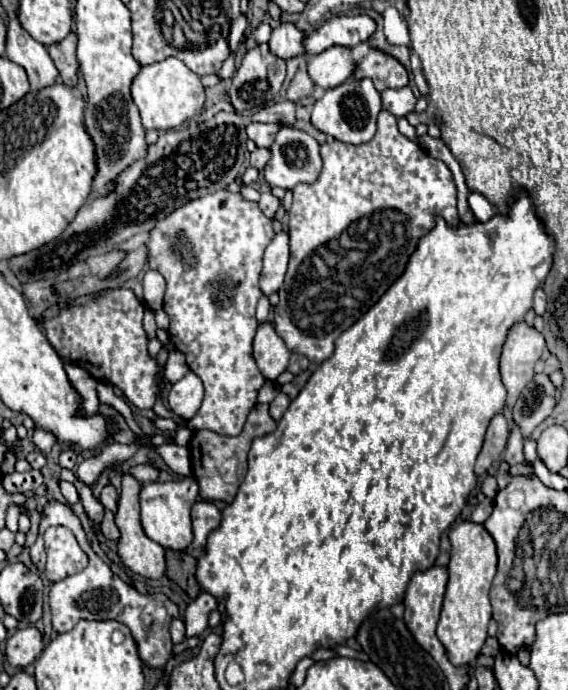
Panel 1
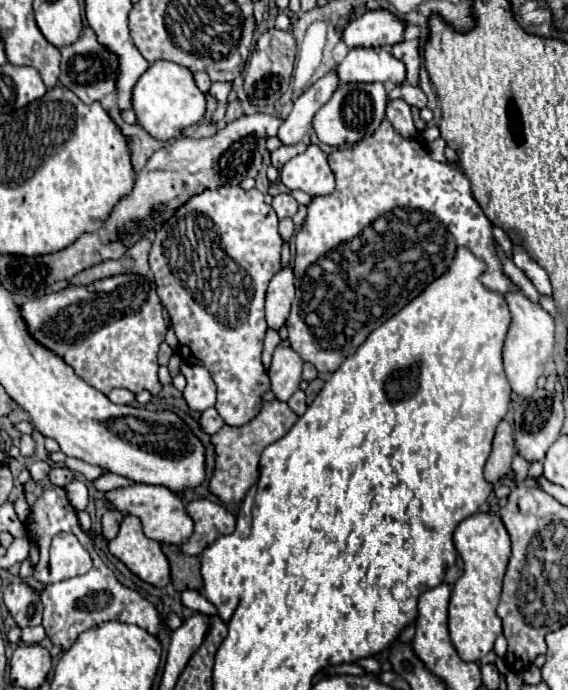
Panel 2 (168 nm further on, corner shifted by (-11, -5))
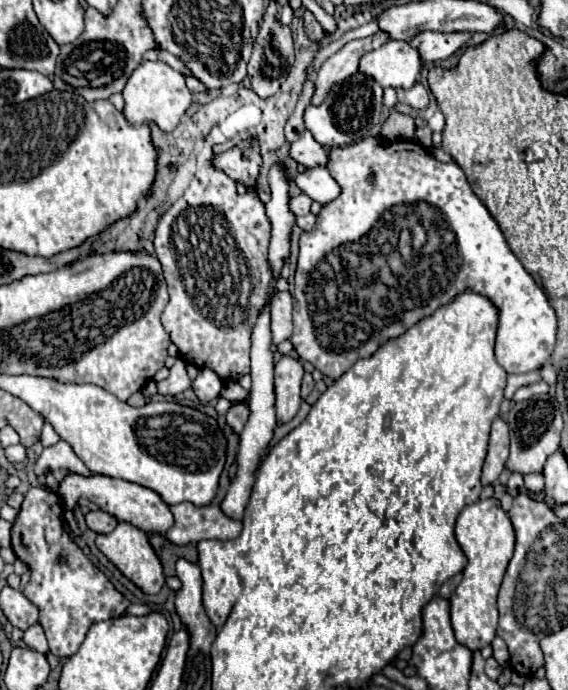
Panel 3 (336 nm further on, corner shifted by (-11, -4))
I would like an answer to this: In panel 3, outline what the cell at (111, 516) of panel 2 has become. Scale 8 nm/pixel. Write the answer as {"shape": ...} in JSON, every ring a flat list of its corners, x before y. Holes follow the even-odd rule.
{"shape":[[103,510,89,512,89,514,85,516,85,520,87,520,87,526,89,526,93,532,97,532,97,534,109,534,109,532,115,530,115,526,117,526,117,518,111,516,111,514,107,514,107,512,103,512]]}

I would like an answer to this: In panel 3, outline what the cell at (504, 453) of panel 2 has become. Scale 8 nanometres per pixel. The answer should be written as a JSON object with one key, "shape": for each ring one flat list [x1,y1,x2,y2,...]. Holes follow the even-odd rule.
{"shape":[[501,418,493,420,491,438,489,438,489,452,483,464,483,486,497,482,499,474,505,470,505,462,509,456,509,428]]}

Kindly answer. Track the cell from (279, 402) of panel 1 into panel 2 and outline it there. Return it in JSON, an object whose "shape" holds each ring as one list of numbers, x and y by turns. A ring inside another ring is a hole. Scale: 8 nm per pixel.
{"shape":[[299,389,291,399,289,399,289,407,297,413,297,415,303,415,305,409,307,409,307,403,305,403,305,393]]}

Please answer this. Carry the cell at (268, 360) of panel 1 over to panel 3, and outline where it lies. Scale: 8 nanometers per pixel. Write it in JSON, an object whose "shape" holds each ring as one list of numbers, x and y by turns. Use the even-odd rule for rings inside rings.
{"shape":[[279,356,275,362,275,410,279,422,289,422,301,404,299,388,303,380,303,364,291,356]]}

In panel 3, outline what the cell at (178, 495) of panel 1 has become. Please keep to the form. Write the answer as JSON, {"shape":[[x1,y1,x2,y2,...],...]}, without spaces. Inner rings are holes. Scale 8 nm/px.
{"shape":[[69,474,59,484,57,492,65,502,65,508,69,508,69,510,75,508,79,498,87,498,87,500,95,502,101,510,113,514,119,522,129,522,147,534,165,534,175,524,169,504,165,504,163,498,155,490,127,482,127,480,117,480,117,478,109,478,109,476,101,476,101,474,97,474,97,476,93,474,91,478,83,478,79,474]]}

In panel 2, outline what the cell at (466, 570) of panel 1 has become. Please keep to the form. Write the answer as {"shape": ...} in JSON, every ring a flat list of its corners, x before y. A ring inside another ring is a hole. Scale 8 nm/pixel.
{"shape":[[481,511,463,519,455,529,453,541,463,559,465,571,451,591,449,633,463,661,481,661,493,649,497,635,501,635,501,619,495,609,501,595,505,567,511,557,511,541,501,517,491,511]]}

